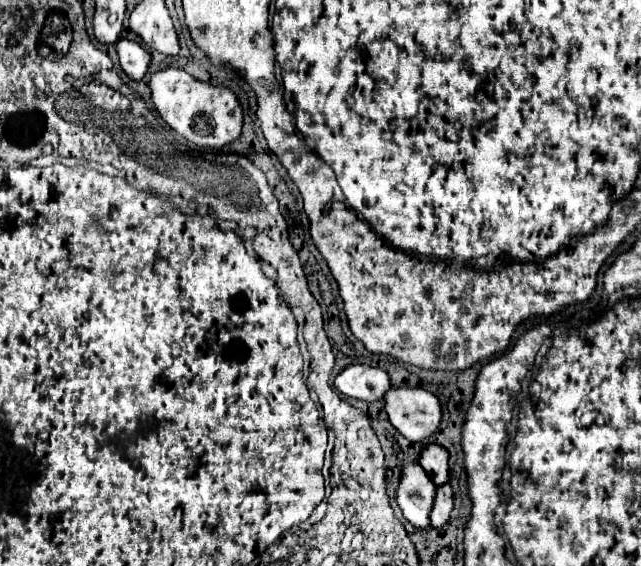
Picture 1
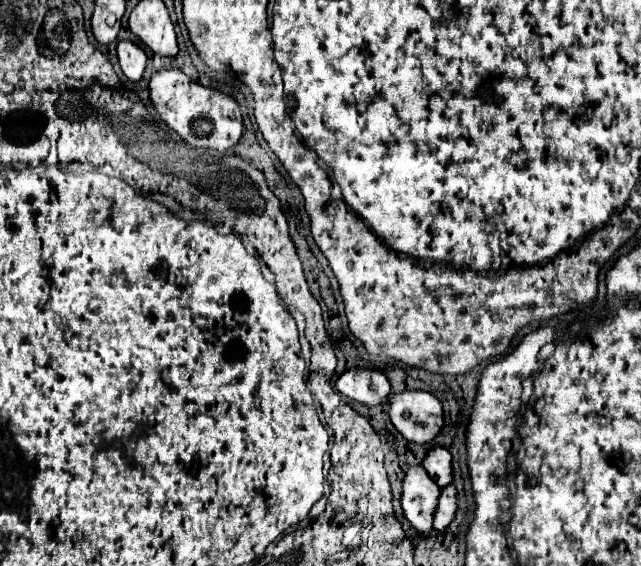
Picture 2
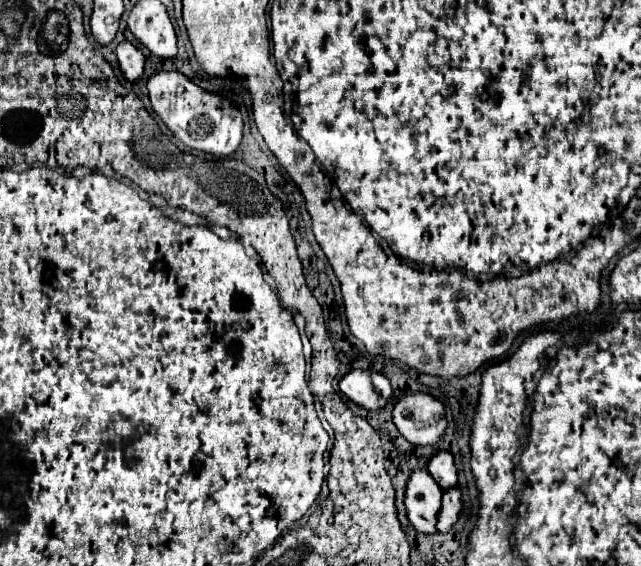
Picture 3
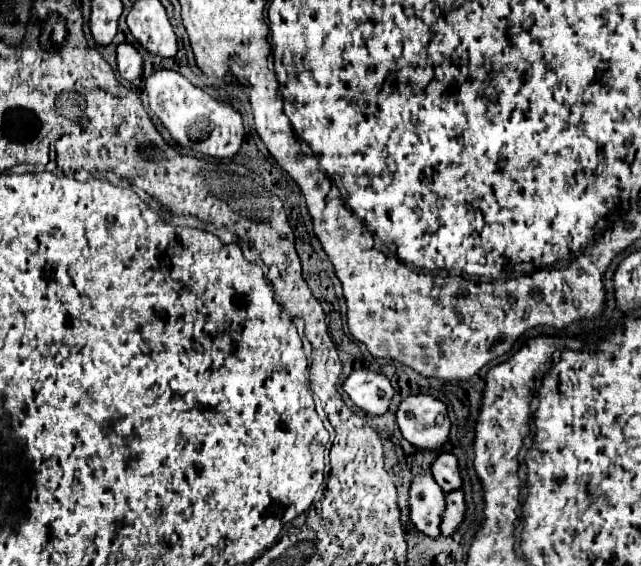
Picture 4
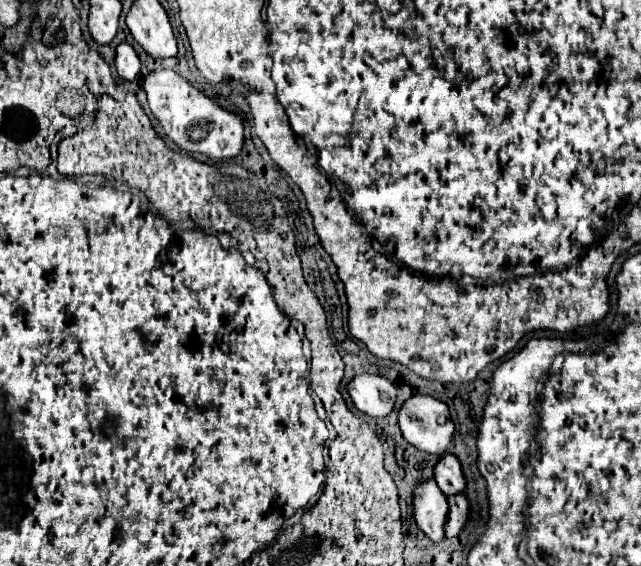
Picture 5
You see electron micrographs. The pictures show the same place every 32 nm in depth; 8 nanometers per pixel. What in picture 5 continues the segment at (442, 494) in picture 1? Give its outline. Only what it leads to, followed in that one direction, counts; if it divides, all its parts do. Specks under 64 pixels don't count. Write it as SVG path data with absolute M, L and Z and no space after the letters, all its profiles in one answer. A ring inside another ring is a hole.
M464 494L448 496L448 520L444 524L444 536L458 536L462 526L468 522L470 504Z

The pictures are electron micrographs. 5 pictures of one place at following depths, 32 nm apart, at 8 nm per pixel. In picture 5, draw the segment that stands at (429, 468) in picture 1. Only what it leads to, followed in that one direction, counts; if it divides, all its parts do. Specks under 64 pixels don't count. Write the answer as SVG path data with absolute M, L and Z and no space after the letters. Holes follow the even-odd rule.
M454 454L440 456L438 464L434 466L434 480L446 496L464 492L464 488L466 488L466 480L464 480L462 468L460 468L460 462Z

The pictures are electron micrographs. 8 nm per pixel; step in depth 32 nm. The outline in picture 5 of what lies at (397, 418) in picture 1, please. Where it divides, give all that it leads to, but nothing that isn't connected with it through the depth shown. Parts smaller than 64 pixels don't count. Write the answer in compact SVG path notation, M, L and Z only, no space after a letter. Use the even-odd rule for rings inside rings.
M412 396L402 404L402 408L398 412L398 426L402 430L402 436L412 446L416 446L418 450L424 450L428 454L442 456L448 450L448 446L452 444L452 432L454 432L454 424L448 416L450 416L448 406L444 402L440 402L432 396ZM440 416L444 416L446 422L442 422Z

